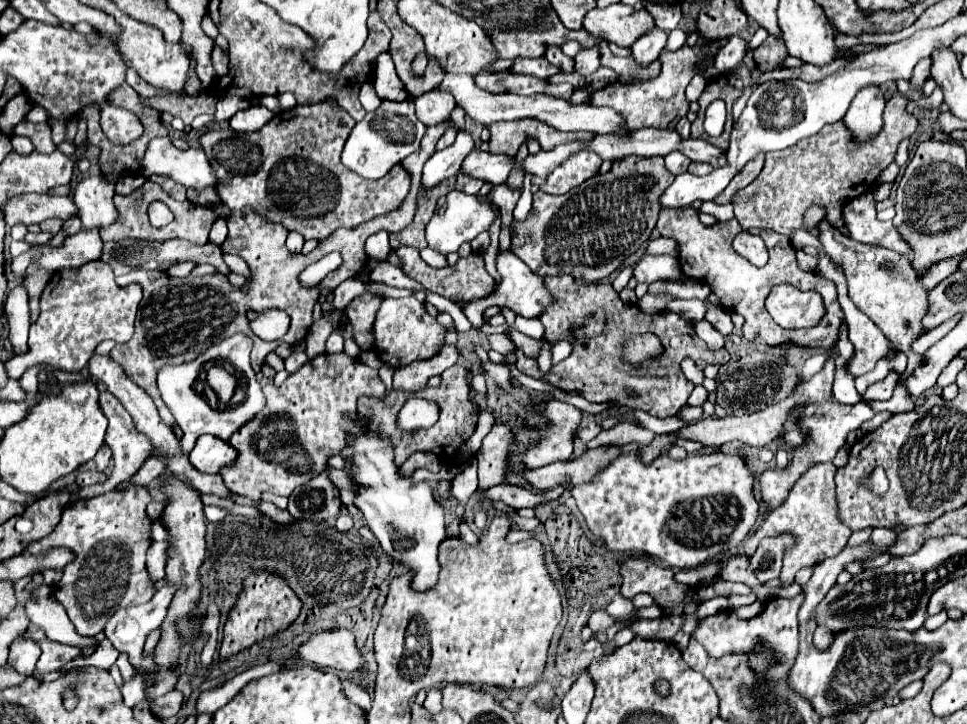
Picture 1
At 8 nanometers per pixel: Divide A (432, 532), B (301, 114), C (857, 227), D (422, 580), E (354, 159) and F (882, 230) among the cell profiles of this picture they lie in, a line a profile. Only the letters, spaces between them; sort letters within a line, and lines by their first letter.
A D
B
C F
E

